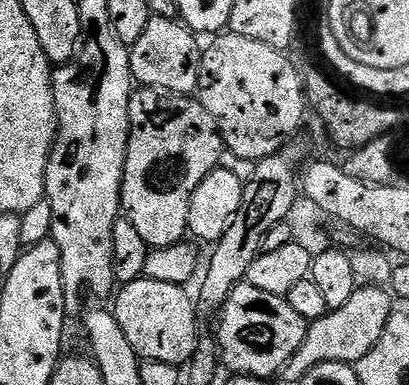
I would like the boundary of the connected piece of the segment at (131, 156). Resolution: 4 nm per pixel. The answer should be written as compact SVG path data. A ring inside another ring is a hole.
M140 87L139 89L133 90L132 96L130 97L130 105L128 106L128 152L126 153L124 184L120 190L120 197L122 200L123 214L134 225L134 229L138 229L139 235L142 236L142 241L146 241L149 248L169 247L170 245L181 242L188 235L190 201L194 197L194 189L198 189L198 185L202 185L205 177L220 166L220 159L224 154L226 154L224 139L220 135L220 130L216 128L216 120L210 117L210 113L206 113L204 106L195 98L187 95L170 95L163 91L156 91L152 87Z

